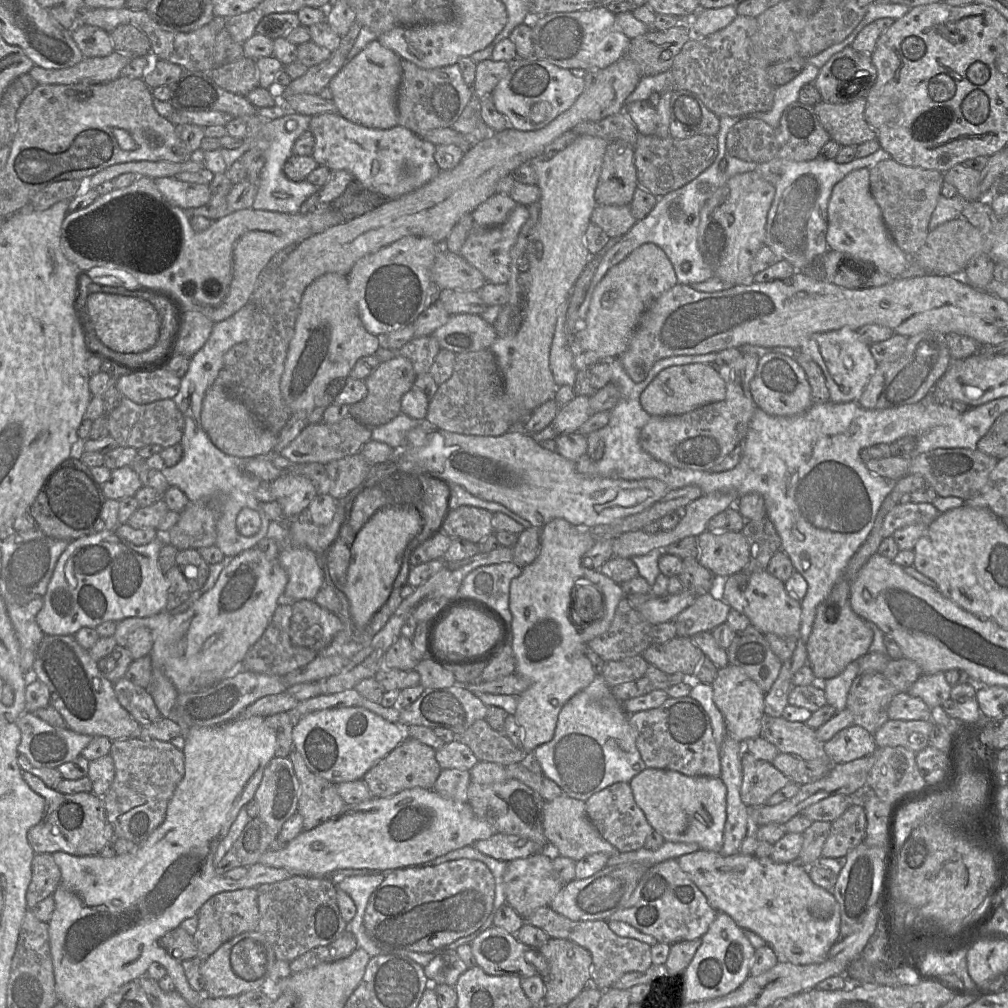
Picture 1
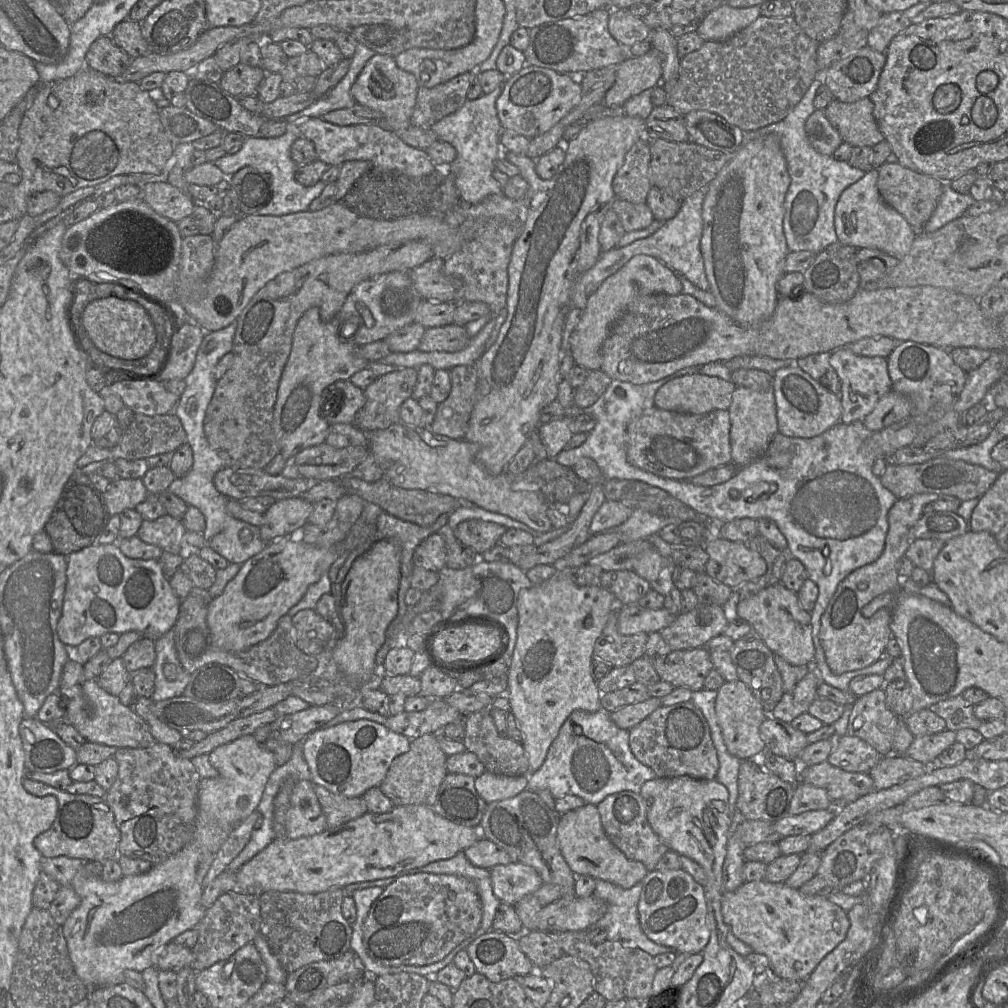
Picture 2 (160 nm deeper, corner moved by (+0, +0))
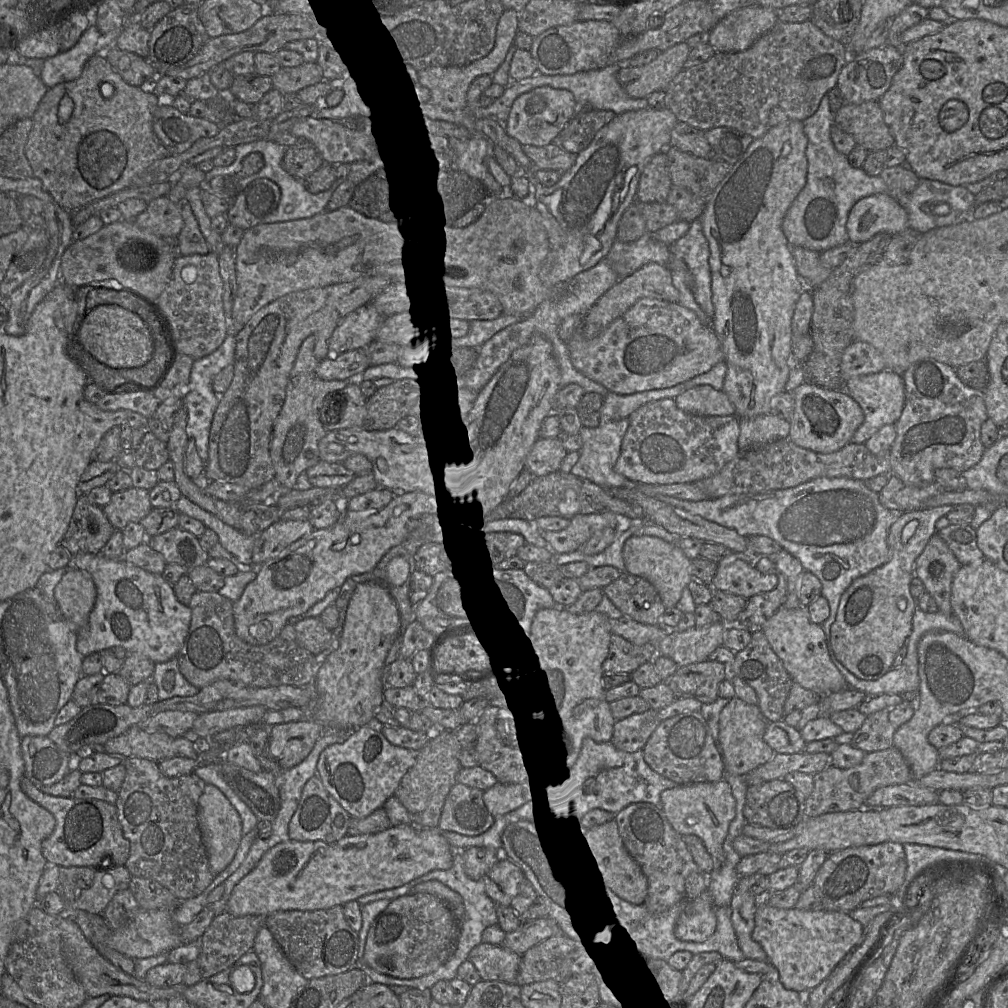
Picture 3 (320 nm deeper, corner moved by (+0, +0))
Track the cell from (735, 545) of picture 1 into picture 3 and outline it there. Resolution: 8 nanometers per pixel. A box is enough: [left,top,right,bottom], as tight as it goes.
[712,553,778,599]

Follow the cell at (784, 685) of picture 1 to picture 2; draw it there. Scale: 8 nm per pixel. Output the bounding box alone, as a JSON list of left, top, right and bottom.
[770,670,819,723]

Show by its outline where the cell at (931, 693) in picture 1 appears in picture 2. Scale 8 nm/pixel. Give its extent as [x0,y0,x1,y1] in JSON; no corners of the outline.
[929,695,982,732]

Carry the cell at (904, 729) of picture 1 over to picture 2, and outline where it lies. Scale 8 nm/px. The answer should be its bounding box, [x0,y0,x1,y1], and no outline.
[905,729,956,764]

